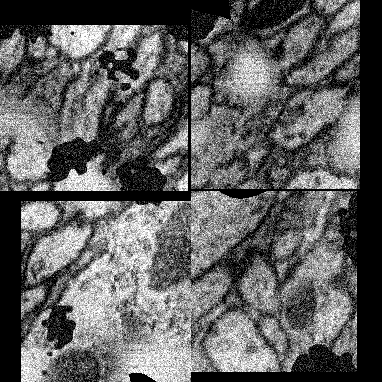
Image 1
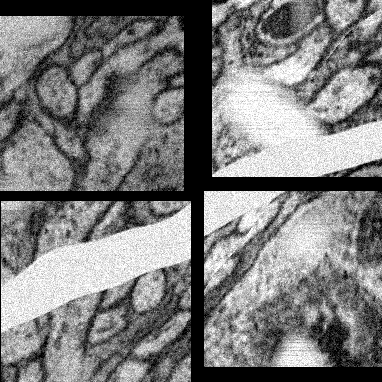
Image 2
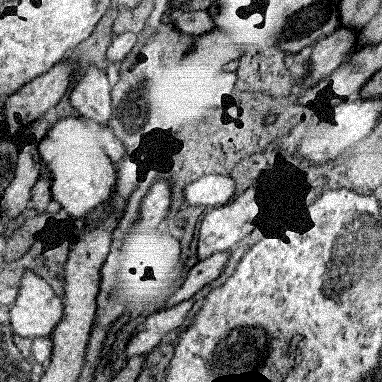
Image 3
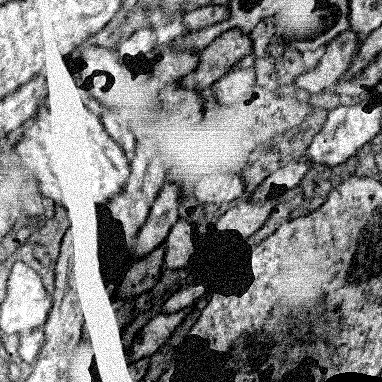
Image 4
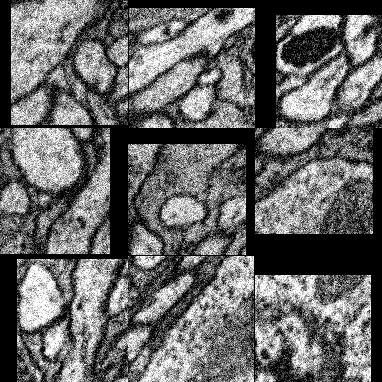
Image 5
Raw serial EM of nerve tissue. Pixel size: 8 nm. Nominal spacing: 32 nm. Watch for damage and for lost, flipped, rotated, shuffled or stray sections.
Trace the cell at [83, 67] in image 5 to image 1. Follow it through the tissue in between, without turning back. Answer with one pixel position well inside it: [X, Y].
[258, 283]

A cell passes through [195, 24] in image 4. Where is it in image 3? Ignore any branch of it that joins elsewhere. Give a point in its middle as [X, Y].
[196, 24]

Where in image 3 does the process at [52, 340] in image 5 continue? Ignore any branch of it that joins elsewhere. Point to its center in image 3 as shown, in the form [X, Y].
[42, 348]

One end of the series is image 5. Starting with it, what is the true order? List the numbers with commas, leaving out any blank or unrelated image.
5, 2, 4, 1, 3

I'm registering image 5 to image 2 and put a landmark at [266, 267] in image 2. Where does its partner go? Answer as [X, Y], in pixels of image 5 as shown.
[230, 282]

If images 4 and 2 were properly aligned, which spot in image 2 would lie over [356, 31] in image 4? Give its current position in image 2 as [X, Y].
[337, 21]

